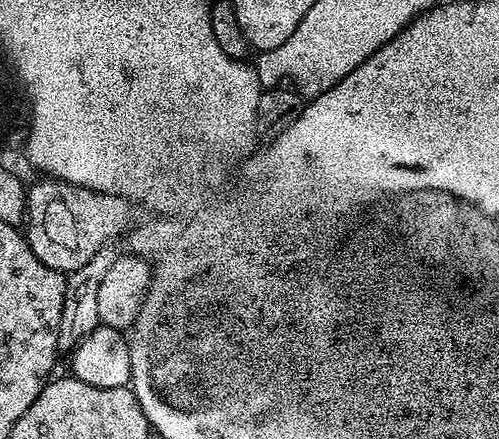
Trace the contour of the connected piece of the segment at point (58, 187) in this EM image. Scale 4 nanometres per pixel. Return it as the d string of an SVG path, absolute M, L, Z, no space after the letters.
M48 175L40 179L42 181L30 184L27 189L23 232L31 251L35 251L47 267L66 275L79 271L95 251L116 242L116 237L130 228L131 205L122 197L91 191Z

